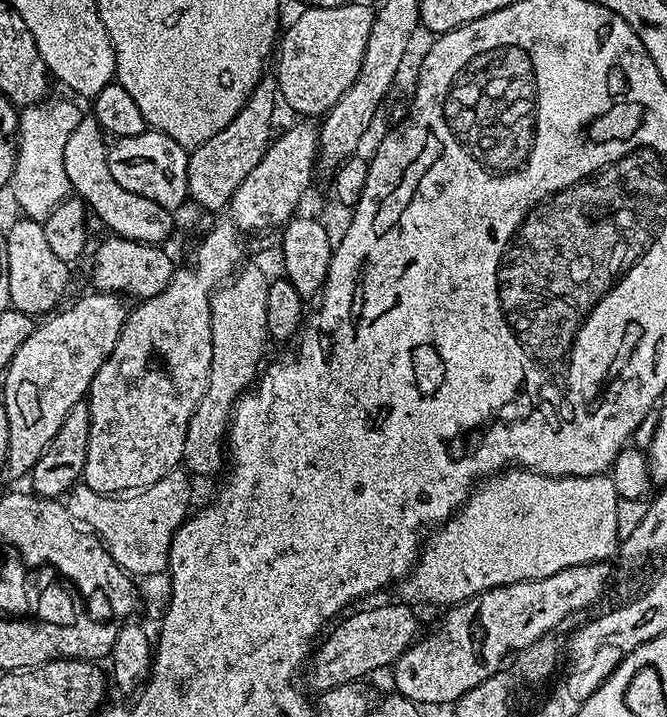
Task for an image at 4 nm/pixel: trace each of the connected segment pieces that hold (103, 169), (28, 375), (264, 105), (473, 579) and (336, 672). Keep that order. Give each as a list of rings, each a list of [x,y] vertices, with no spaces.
[[[94,114],[83,115],[78,127],[70,133],[64,147],[64,170],[69,180],[71,191],[82,201],[84,201],[88,210],[110,230],[115,237],[136,241],[139,244],[159,245],[172,236],[176,228],[175,215],[173,211],[158,202],[153,202],[150,198],[145,198],[140,194],[133,194],[128,190],[123,190],[118,186],[114,176],[110,173],[108,164],[108,144],[106,143],[106,134],[98,123]]]
[[[92,290],[90,292],[89,296],[84,296],[81,300],[74,301],[69,308],[67,308],[67,306],[61,307],[59,311],[49,315],[43,322],[37,323],[35,327],[33,327],[31,334],[26,338],[26,342],[22,342],[22,346],[18,346],[14,358],[9,362],[6,371],[3,373],[3,376],[5,376],[2,407],[6,410],[6,418],[10,418],[7,475],[20,476],[23,472],[24,475],[31,473],[32,468],[38,462],[38,458],[42,458],[42,450],[46,450],[46,446],[50,446],[50,438],[54,438],[54,434],[58,434],[58,426],[62,426],[62,422],[66,422],[66,414],[70,414],[72,407],[75,406],[75,404],[81,403],[81,401],[87,397],[88,388],[92,385],[92,379],[98,374],[102,362],[106,362],[106,358],[110,358],[110,354],[122,334],[124,324],[128,320],[128,313],[130,311],[129,305],[124,305],[124,303],[126,303],[125,297],[123,295],[117,295],[115,292],[99,292],[97,290]]]
[[[275,75],[261,76],[260,83],[252,91],[252,97],[242,106],[239,114],[229,122],[214,138],[202,142],[202,146],[191,149],[188,157],[188,194],[204,208],[205,213],[212,214],[221,208],[227,209],[234,194],[246,174],[262,162],[269,144],[274,139],[271,118],[278,111],[278,89]]]
[[[512,466],[497,475],[489,476],[473,491],[468,501],[464,503],[464,507],[456,515],[450,517],[445,524],[439,525],[429,535],[433,535],[429,540],[427,537],[426,543],[421,547],[416,567],[408,573],[403,581],[402,587],[404,587],[405,596],[403,596],[403,599],[408,602],[413,602],[412,600],[425,600],[428,604],[451,606],[453,604],[461,604],[461,602],[476,596],[479,592],[485,592],[503,584],[513,584],[518,578],[549,576],[558,570],[566,570],[570,566],[598,564],[607,561],[609,559],[607,556],[611,552],[615,553],[618,548],[618,535],[616,536],[616,531],[620,528],[620,512],[616,509],[616,499],[618,499],[616,482],[608,474],[598,476],[544,476],[541,472],[529,472],[519,466]]]
[[[399,603],[380,604],[377,608],[364,608],[361,612],[354,613],[353,616],[345,615],[335,625],[337,628],[332,633],[329,631],[323,637],[324,641],[323,639],[319,641],[307,665],[307,668],[309,667],[308,684],[313,688],[313,693],[319,694],[326,690],[334,690],[334,686],[343,684],[355,684],[363,681],[365,679],[363,676],[368,676],[371,672],[378,671],[379,668],[391,669],[395,665],[400,655],[411,644],[416,643],[418,633],[421,631],[415,614],[408,609],[411,607],[407,603]]]

